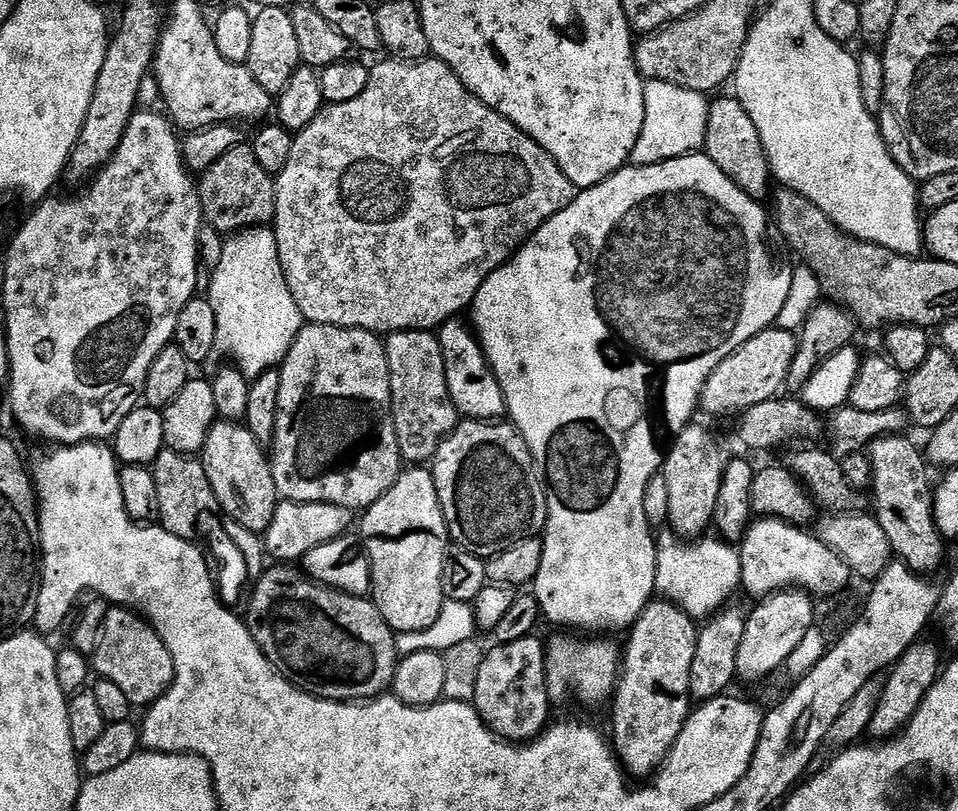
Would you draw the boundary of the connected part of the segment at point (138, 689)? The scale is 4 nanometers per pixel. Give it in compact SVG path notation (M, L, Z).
M112 606L107 610L104 624L102 620L100 641L90 656L91 667L99 679L109 680L120 687L133 706L150 706L162 698L174 682L174 658L143 615L123 606Z

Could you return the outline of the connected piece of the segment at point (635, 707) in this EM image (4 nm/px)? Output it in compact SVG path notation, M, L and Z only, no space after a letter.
M620 672L616 682L615 693L610 701L610 707L612 707L612 736L610 732L610 740L614 745L614 751L618 757L619 763L623 765L631 775L633 772L636 776L644 776L640 778L651 777L656 769L664 763L664 759L668 756L668 751L672 749L674 742L678 738L678 734L682 730L682 726L689 718L690 707L688 708L688 704L690 705L690 694L682 694L682 690L678 690L678 686L674 688L674 686L668 686L668 682L660 682L660 680L656 680L656 682L646 682L646 680L628 680L628 674L626 674L626 672Z

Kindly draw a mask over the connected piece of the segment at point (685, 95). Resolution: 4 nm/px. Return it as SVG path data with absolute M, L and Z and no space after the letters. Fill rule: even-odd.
M650 80L644 86L646 118L642 122L642 134L632 151L631 163L635 167L661 164L679 156L699 153L704 146L708 125L708 105L705 93L686 90L670 82Z

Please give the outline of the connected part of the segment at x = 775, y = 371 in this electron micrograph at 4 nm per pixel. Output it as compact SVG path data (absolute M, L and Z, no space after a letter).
M773 326L759 332L750 342L746 342L730 358L726 358L710 374L700 391L699 407L716 416L727 412L743 413L749 408L758 406L758 402L777 399L781 395L780 387L789 383L789 376L794 369L794 354L798 336L796 332Z

